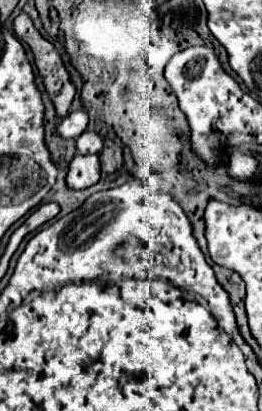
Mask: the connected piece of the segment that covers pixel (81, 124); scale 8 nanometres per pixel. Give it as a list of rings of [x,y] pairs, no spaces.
[[[77,109],[63,119],[57,131],[61,137],[79,137],[87,129],[87,123],[89,123],[89,115],[85,113],[85,109]]]

